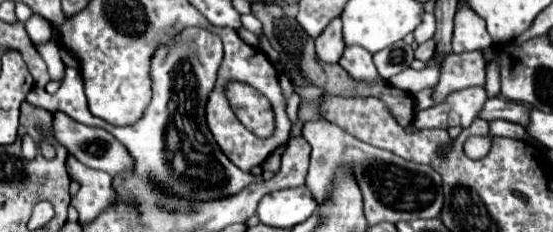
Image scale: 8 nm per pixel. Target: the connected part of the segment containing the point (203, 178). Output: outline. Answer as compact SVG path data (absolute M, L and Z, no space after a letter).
M190 27L174 37L174 41L158 47L152 59L152 103L146 115L130 127L114 127L104 119L92 117L86 107L80 71L66 67L64 81L52 96L33 88L26 100L49 111L64 111L80 123L96 125L110 131L122 141L136 159L140 175L152 175L166 189L190 199L216 199L238 193L248 183L256 181L252 173L240 171L216 145L204 119L204 105L214 87L216 71L222 61L222 41L208 29Z

